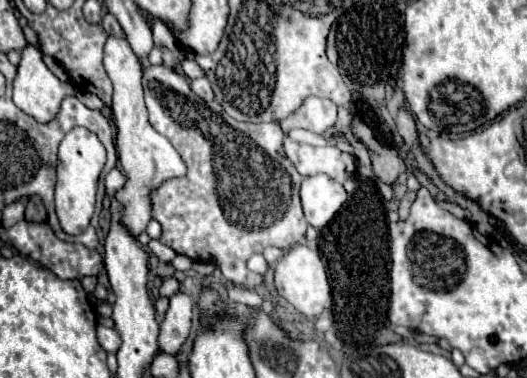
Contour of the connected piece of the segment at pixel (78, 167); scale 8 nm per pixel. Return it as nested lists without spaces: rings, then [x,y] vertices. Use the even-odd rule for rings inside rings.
[[[75,127],[65,135],[65,139],[59,145],[57,187],[55,187],[55,209],[65,233],[77,235],[89,225],[95,207],[97,181],[103,165],[105,165],[105,147],[101,145],[95,133],[91,133],[85,127]]]

